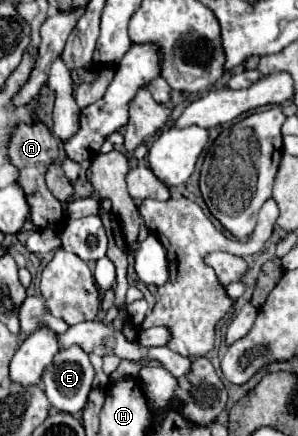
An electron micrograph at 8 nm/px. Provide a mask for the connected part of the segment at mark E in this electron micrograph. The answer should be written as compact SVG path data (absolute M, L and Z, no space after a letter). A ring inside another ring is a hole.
M77 347L61 349L45 371L45 395L57 411L75 415L87 403L93 377L95 371L87 353Z

